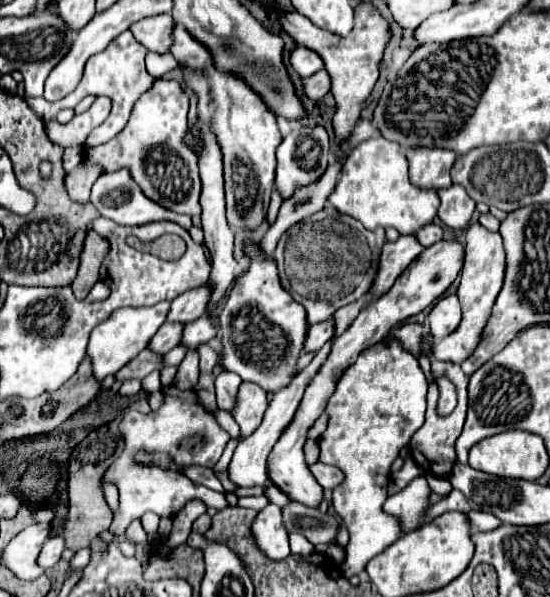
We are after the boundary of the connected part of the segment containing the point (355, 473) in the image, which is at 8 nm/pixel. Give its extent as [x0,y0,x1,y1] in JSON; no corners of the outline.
[319,340,427,578]

